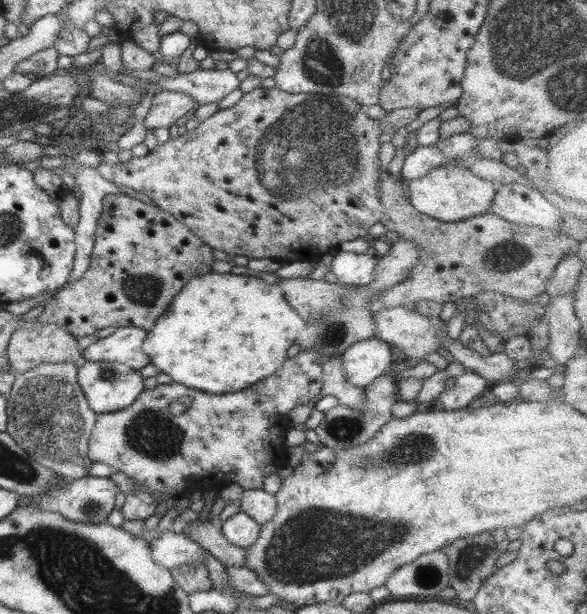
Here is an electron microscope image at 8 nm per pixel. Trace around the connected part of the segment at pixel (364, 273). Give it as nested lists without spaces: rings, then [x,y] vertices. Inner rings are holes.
[[[336,251],[331,264],[331,272],[344,286],[363,287],[375,281],[378,258],[372,253]]]

